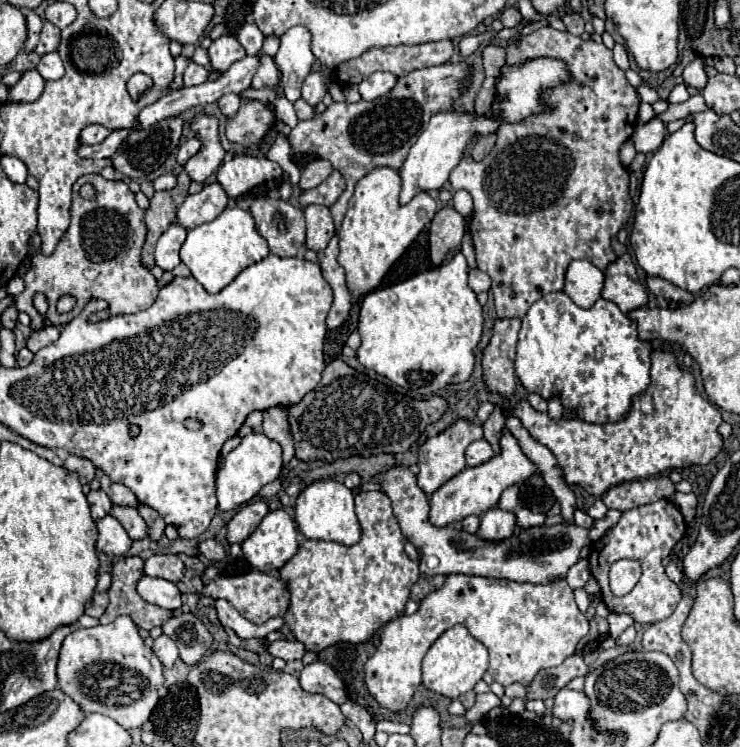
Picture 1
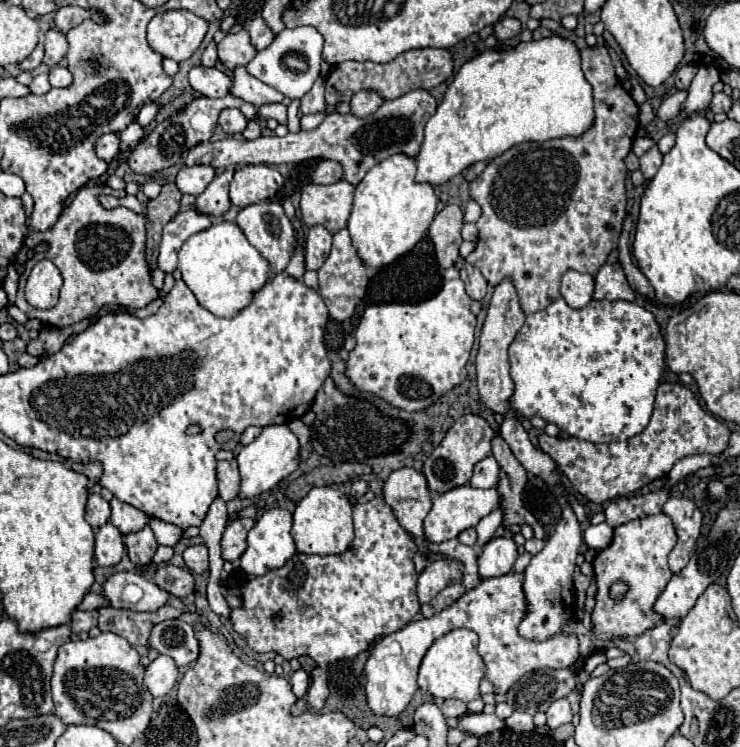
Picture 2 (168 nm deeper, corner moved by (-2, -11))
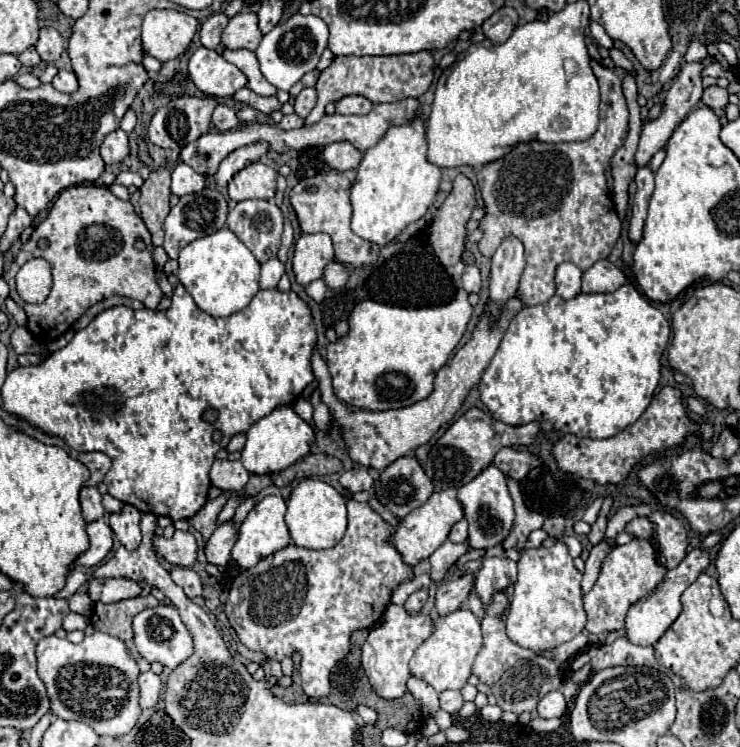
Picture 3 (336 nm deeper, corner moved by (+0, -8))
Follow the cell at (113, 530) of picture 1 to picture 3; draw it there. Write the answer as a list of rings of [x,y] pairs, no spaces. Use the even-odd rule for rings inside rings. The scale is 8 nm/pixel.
[[[96,520],[96,522],[88,524],[86,532],[90,536],[90,548],[82,556],[76,558],[74,566],[78,566],[78,564],[98,566],[112,550],[112,528],[104,520]]]

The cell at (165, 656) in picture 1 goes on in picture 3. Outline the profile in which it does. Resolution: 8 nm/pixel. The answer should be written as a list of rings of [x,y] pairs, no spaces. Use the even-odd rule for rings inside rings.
[[[148,670],[148,672],[140,674],[138,684],[140,684],[140,706],[142,708],[154,706],[158,702],[158,698],[160,698],[162,688],[164,688],[160,674],[154,674],[152,670]]]

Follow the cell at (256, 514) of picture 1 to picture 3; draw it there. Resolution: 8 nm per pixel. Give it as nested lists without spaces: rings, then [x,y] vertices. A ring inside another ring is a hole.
[[[226,522],[214,530],[206,544],[206,558],[216,566],[224,566],[230,560],[230,552],[238,540],[238,528],[234,522]]]

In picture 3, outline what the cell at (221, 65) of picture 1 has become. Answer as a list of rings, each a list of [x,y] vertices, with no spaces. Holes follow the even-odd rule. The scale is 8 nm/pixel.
[[[250,12],[236,14],[230,20],[230,24],[226,26],[226,30],[222,32],[222,44],[228,50],[246,48],[246,50],[254,52],[258,48],[260,40],[262,40],[262,34],[258,30],[258,18],[256,18],[256,14],[250,14]]]

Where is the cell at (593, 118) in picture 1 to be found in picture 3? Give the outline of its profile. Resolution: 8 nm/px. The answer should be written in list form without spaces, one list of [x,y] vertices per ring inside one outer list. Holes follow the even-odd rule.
[[[596,60],[590,66],[600,84],[600,126],[588,140],[518,144],[504,156],[504,162],[502,158],[488,162],[476,172],[486,204],[486,216],[480,220],[484,236],[478,242],[478,250],[482,256],[492,258],[500,242],[508,236],[524,244],[526,268],[518,290],[524,306],[546,304],[554,296],[554,272],[560,264],[572,262],[580,270],[588,270],[594,262],[608,258],[620,238],[622,224],[608,190],[606,170],[610,170],[610,160],[628,134],[628,108],[620,88],[622,72],[608,70]]]

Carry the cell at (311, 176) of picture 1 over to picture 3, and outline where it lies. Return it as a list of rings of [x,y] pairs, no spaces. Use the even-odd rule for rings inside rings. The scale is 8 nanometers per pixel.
[[[348,142],[330,144],[324,148],[324,162],[332,170],[344,172],[344,170],[358,168],[360,160],[362,160],[362,154],[356,148],[352,148],[352,144],[348,144]]]

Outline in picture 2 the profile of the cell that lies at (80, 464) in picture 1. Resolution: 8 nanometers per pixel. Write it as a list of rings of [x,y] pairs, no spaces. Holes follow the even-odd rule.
[[[98,461],[72,463],[72,469],[78,473],[84,473],[90,479],[90,483],[98,483],[98,479],[102,477],[102,463],[98,463]]]

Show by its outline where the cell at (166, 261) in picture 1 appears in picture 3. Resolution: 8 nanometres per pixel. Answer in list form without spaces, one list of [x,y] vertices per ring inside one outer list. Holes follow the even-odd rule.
[[[204,188],[196,194],[188,194],[188,196],[182,196],[180,202],[170,210],[170,214],[166,216],[164,220],[164,250],[170,258],[178,258],[178,252],[190,244],[192,240],[196,238],[202,238],[206,234],[212,234],[220,228],[226,226],[226,214],[228,214],[228,206],[226,206],[226,200],[224,196],[216,190],[216,188]]]

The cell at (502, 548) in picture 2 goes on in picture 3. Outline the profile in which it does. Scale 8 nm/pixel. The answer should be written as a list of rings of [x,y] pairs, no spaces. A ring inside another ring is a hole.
[[[494,556],[494,558],[484,558],[482,568],[476,574],[474,588],[480,594],[480,600],[488,604],[492,592],[500,588],[508,588],[516,580],[516,562],[510,558]]]

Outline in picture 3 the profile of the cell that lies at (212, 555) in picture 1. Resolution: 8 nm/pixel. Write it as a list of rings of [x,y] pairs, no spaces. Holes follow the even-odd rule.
[[[176,530],[176,534],[170,540],[166,540],[162,536],[160,538],[154,536],[154,550],[156,550],[156,554],[164,556],[168,562],[190,568],[196,562],[198,544],[190,532]]]

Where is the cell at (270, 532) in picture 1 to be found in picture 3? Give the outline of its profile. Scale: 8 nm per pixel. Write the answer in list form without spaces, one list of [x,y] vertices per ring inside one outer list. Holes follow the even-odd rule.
[[[266,496],[262,502],[258,502],[252,512],[246,516],[246,520],[240,524],[240,536],[238,542],[232,550],[232,560],[242,566],[242,568],[252,568],[256,566],[262,558],[272,556],[274,552],[286,548],[290,544],[290,532],[288,526],[284,522],[284,514],[286,514],[286,502],[280,496]]]

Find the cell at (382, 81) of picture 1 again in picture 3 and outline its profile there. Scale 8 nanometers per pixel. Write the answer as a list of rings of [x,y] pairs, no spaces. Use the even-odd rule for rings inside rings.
[[[344,96],[336,102],[336,114],[368,114],[372,102],[364,96]]]

